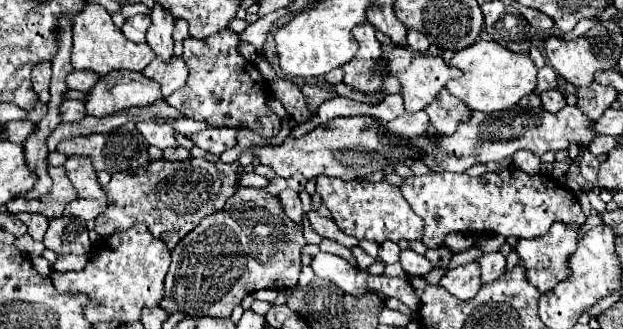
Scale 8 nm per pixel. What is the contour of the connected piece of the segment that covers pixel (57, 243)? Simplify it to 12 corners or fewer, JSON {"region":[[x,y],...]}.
{"region":[[53,218],[43,238],[55,254],[89,254],[87,224]]}

